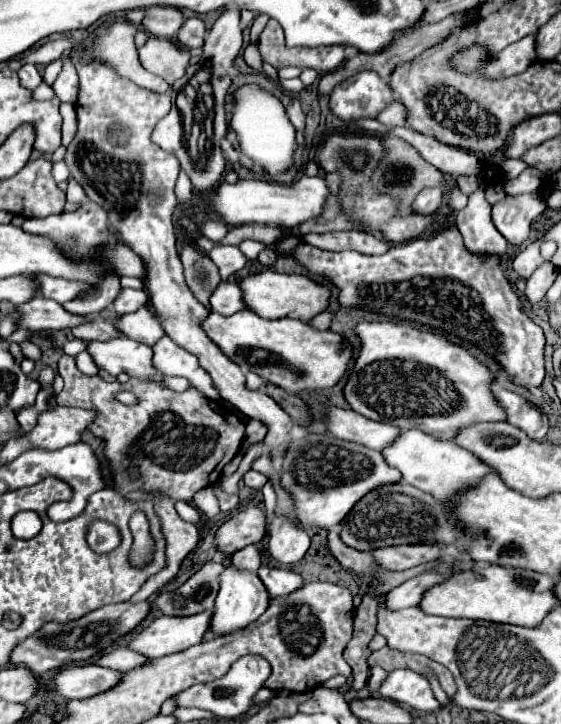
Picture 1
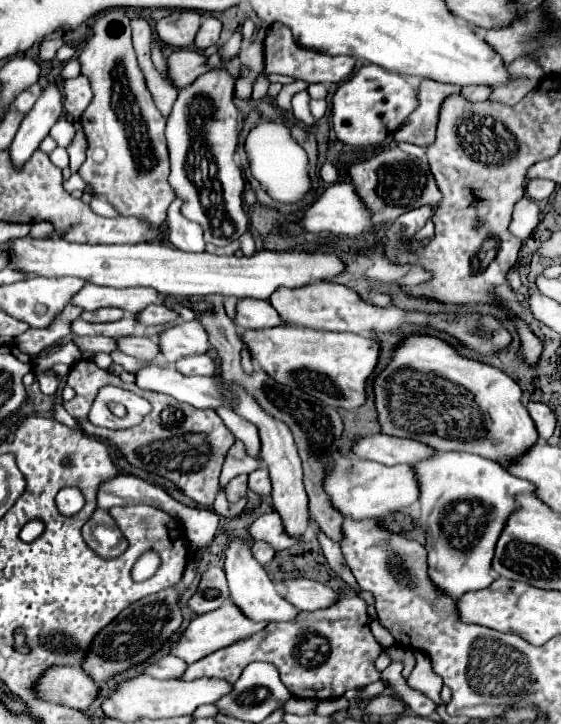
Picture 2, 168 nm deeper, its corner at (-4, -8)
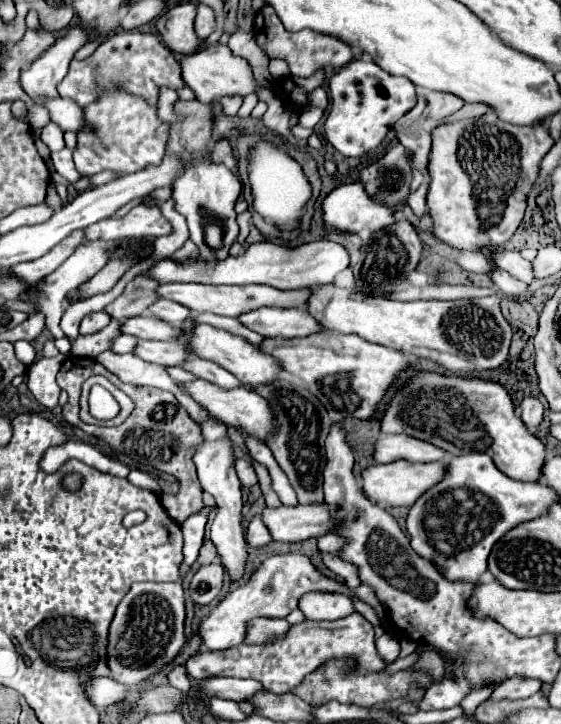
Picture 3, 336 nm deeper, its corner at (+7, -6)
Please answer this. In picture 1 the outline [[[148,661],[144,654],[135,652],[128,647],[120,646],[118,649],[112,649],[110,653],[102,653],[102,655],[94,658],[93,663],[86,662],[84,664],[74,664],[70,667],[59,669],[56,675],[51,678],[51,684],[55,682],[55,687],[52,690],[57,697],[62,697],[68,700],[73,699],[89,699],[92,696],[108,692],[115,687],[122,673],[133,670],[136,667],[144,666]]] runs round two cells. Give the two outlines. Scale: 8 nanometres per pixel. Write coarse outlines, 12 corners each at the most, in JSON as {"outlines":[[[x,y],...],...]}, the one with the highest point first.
{"outlines":[[[124,646],[93,660],[122,673],[144,666],[148,659]],[[86,662],[59,669],[57,697],[89,699],[111,690],[119,670]]]}

